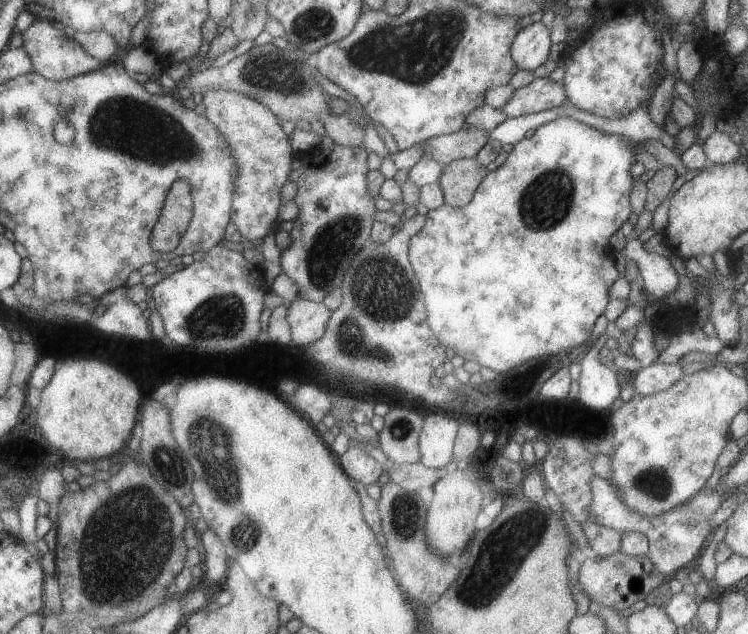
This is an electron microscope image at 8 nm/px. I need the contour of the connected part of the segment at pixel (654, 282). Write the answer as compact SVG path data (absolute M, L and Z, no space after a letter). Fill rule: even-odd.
M627 238L624 254L628 261L637 263L648 295L653 295L658 301L667 300L678 288L679 273L674 269L671 258L646 252L643 246L638 239Z

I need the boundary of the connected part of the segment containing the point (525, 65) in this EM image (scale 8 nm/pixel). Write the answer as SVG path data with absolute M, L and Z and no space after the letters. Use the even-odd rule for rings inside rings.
M534 22L518 32L511 56L518 71L534 72L549 59L552 47L551 31L542 22Z

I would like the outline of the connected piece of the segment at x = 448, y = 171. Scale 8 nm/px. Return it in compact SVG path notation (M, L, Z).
M462 158L450 162L439 179L445 204L457 209L469 204L486 174L486 166L482 166L476 159Z

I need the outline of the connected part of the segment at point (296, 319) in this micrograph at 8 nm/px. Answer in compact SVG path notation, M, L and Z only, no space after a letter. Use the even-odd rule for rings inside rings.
M297 299L288 305L287 316L294 345L310 345L326 333L331 311L323 302Z

